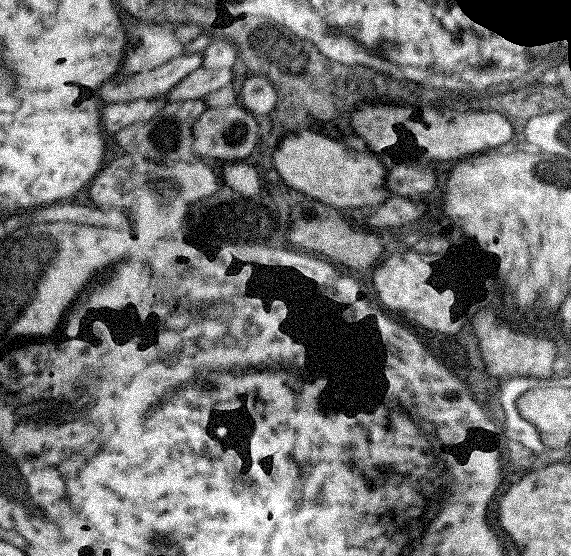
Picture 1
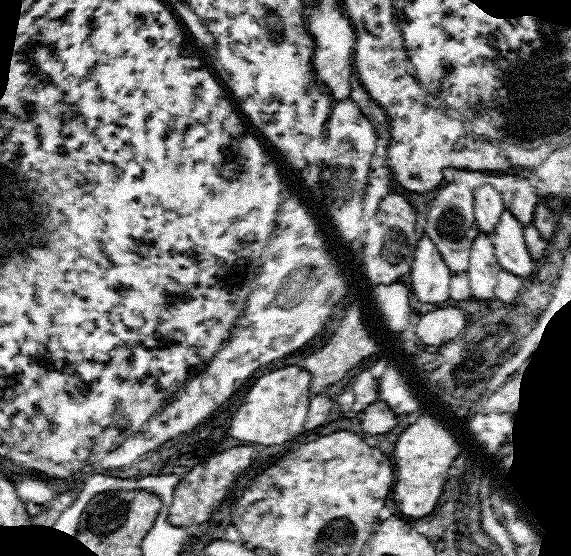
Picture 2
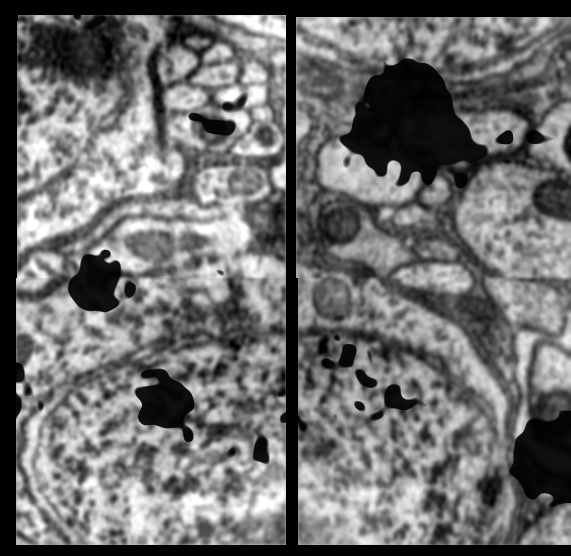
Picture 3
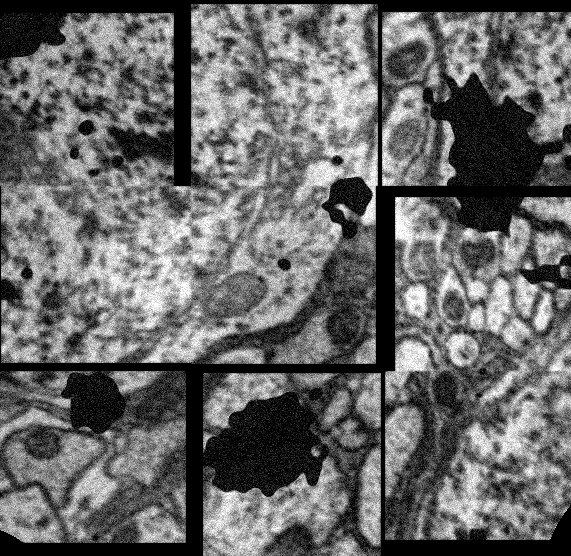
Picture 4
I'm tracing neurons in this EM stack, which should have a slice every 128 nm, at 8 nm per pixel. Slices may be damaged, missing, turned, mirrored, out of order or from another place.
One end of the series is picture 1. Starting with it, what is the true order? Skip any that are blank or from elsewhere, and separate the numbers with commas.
1, 4, 3, 2

